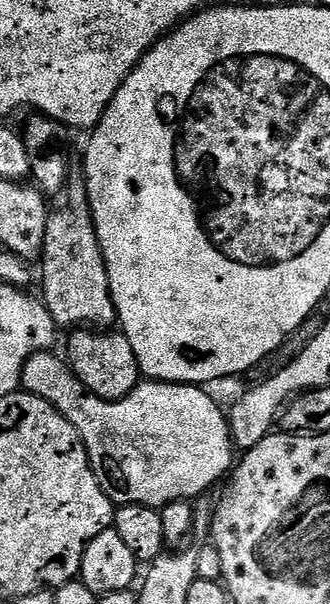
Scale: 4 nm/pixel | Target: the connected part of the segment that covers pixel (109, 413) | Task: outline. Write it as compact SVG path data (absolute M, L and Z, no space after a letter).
M53 350L41 351L31 357L22 370L21 390L48 401L81 433L90 468L111 503L161 509L178 500L194 501L213 483L221 484L227 472L235 466L236 448L230 437L227 416L206 389L189 383L142 381L123 399L101 399L78 380L61 354L54 354Z

